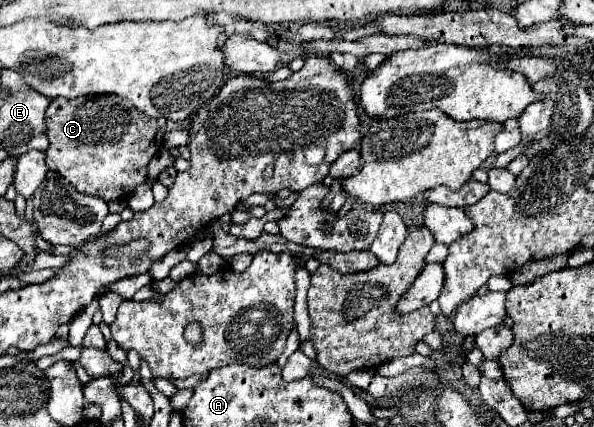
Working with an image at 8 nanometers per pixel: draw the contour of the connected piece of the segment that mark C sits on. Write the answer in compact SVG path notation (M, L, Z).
M87 95L87 97L55 97L47 109L47 165L61 177L69 179L73 187L87 195L97 195L105 201L129 197L137 185L147 181L147 165L151 157L163 147L165 117L153 119L135 109L129 99L119 99L117 95Z

